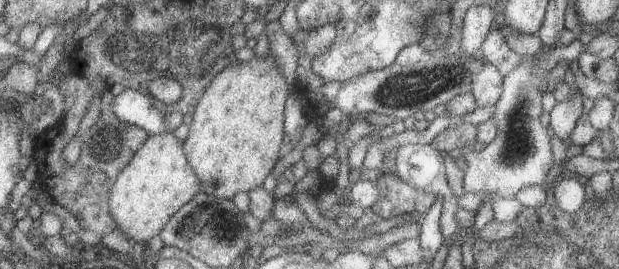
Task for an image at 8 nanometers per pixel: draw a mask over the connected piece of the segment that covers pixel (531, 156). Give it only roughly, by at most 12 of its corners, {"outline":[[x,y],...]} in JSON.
{"outline":[[538,56],[504,76],[494,141],[464,154],[466,193],[515,198],[553,167]]}

